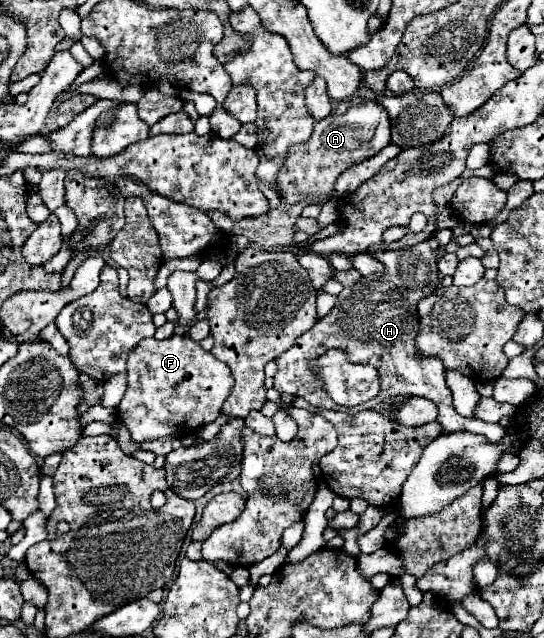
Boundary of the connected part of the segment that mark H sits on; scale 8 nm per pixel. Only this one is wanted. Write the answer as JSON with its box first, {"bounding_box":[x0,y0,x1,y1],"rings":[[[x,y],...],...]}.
{"bounding_box":[274,238,504,442],"rings":[[[428,238],[416,246],[400,250],[368,250],[378,262],[382,262],[382,274],[370,274],[360,278],[352,288],[344,288],[336,296],[336,304],[330,314],[318,320],[306,334],[302,334],[290,350],[278,356],[278,372],[274,376],[274,386],[278,392],[288,392],[308,400],[312,406],[328,410],[346,410],[338,406],[328,392],[322,388],[322,382],[314,376],[310,362],[314,356],[326,354],[330,348],[340,348],[346,352],[352,364],[370,364],[380,372],[380,392],[374,402],[384,402],[396,396],[420,396],[432,400],[438,406],[438,422],[444,432],[474,432],[484,434],[490,442],[500,442],[504,428],[500,424],[476,422],[460,416],[450,398],[450,388],[446,386],[442,360],[436,356],[422,356],[416,350],[418,334],[418,314],[416,306],[422,298],[432,294],[438,288],[440,272],[436,266],[438,260],[438,242]]]}

